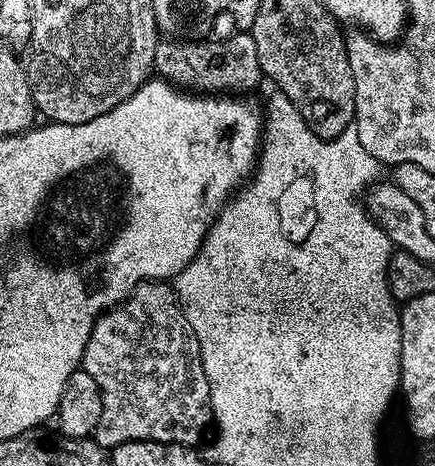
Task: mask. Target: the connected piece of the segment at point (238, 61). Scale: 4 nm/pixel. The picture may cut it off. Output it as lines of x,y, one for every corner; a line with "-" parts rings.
238,30
235,33
235,36
230,36
227,40
163,39
156,50
154,72
183,90
201,90
206,94
238,94
241,93
238,92
241,88
254,88
257,86
258,80
263,79
260,58
256,58
256,42
252,42
249,31

